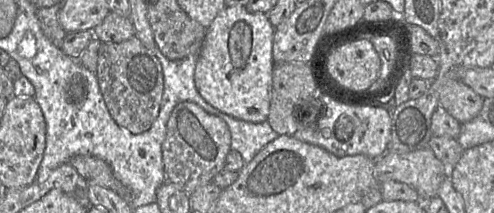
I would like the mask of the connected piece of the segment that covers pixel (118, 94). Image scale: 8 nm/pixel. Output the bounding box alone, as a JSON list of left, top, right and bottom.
[96,37,163,135]

